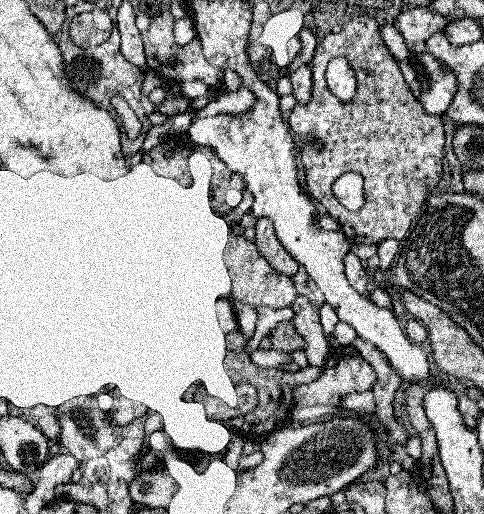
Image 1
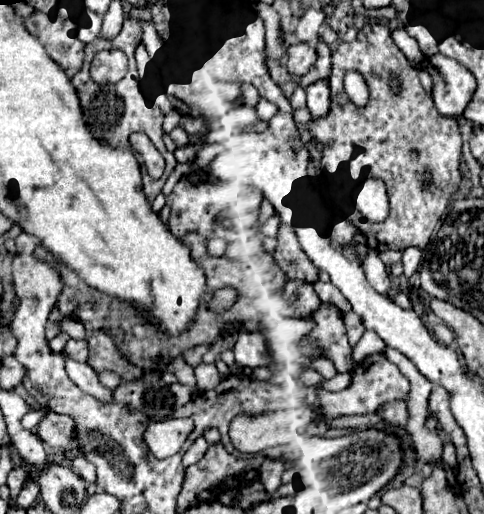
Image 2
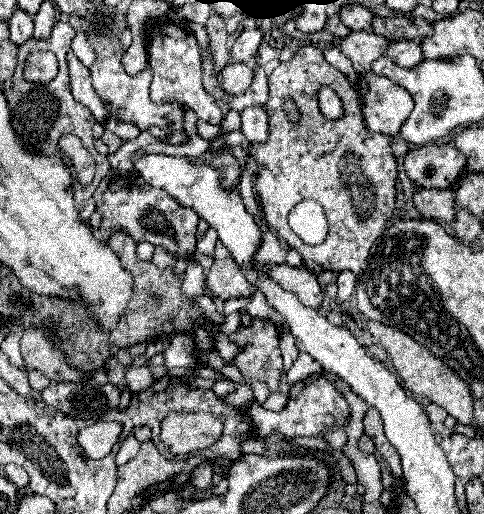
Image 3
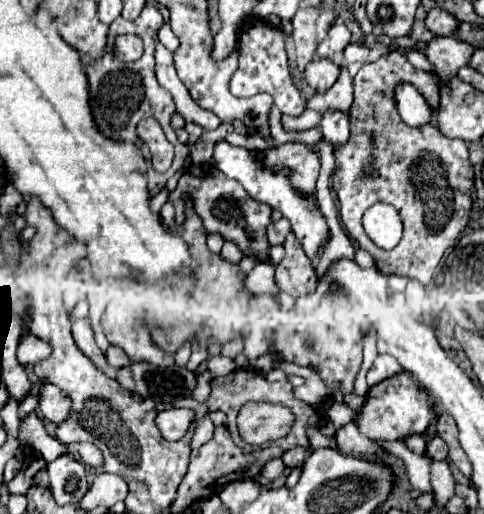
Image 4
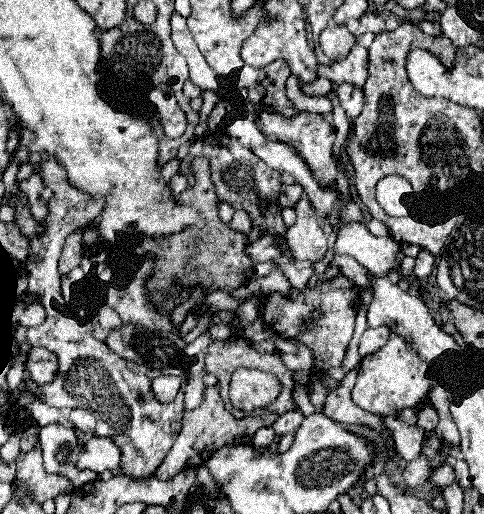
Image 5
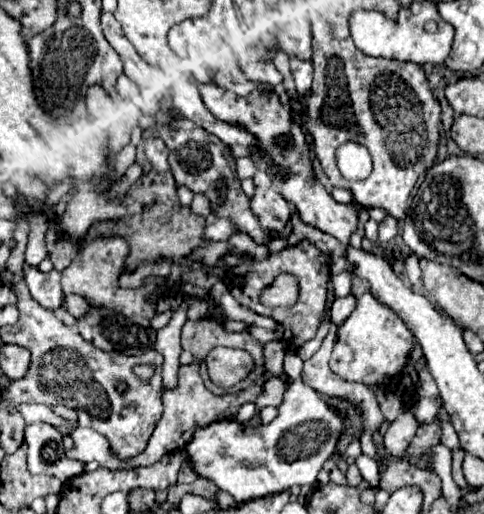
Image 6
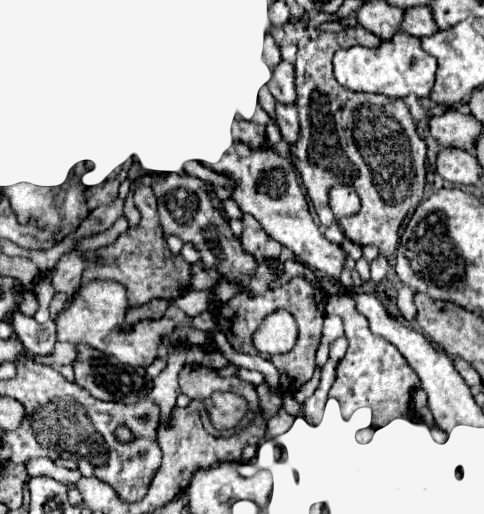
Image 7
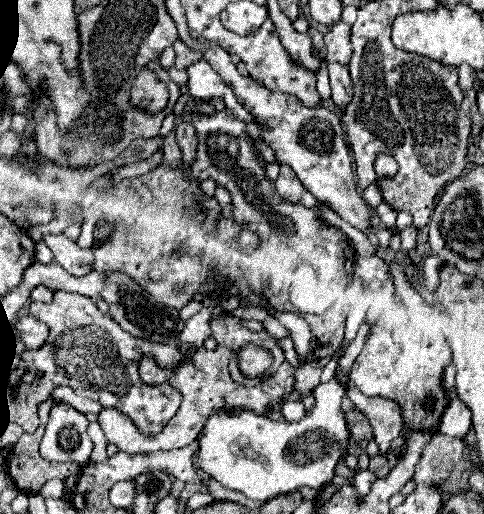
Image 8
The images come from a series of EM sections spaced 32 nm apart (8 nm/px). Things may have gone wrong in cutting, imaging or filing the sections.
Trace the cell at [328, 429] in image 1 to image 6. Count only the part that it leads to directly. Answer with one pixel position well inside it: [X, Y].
[255, 463]

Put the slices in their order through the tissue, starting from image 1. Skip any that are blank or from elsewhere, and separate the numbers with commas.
1, 2, 3, 4, 5, 6, 7, 8

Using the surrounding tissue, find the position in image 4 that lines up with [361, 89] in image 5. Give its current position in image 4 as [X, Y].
[347, 121]

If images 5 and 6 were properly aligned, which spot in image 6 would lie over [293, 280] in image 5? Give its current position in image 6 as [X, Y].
[260, 254]

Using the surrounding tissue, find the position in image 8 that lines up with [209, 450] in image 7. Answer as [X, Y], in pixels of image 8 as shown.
[231, 399]

